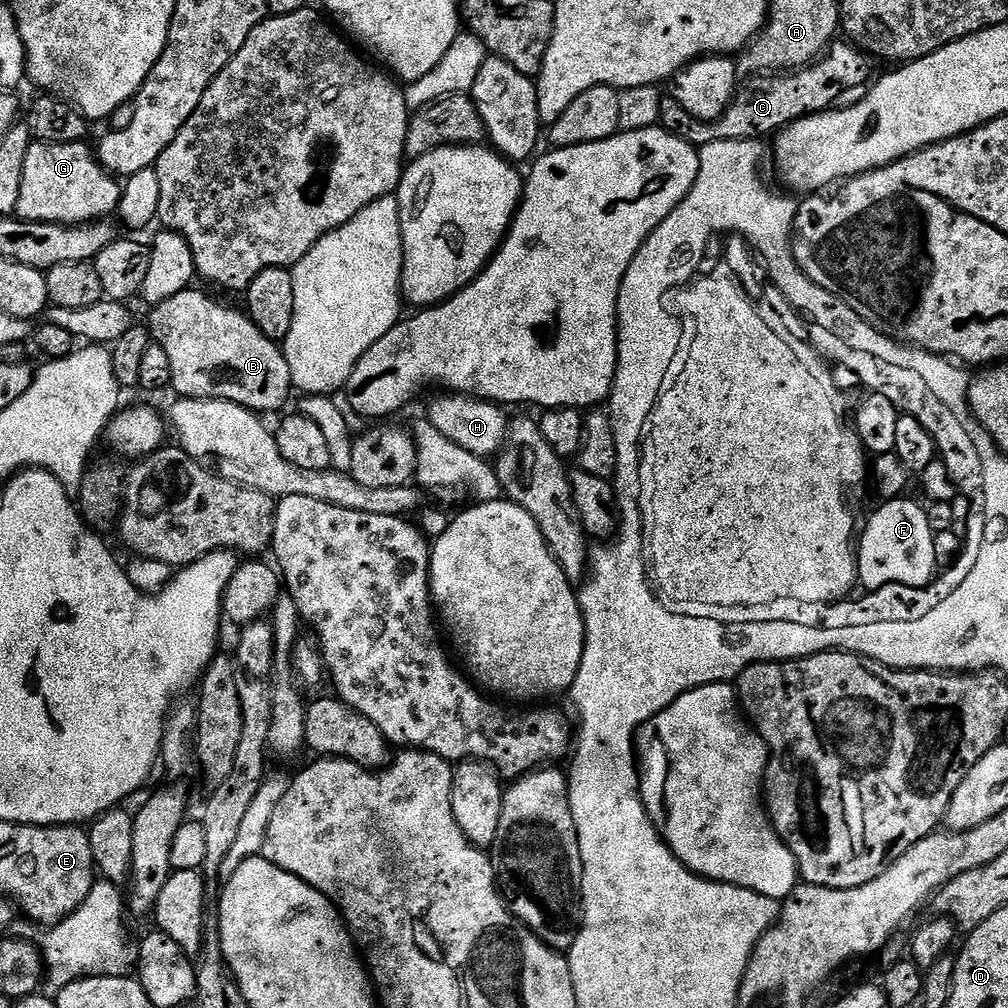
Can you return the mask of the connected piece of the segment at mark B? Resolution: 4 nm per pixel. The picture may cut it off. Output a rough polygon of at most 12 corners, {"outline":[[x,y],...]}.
{"outline":[[196,291],[151,309],[171,391],[257,414],[294,392],[283,347]]}

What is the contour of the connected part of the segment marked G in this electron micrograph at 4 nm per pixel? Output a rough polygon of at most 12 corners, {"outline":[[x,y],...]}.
{"outline":[[87,143],[26,150],[16,216],[111,217],[121,181]]}

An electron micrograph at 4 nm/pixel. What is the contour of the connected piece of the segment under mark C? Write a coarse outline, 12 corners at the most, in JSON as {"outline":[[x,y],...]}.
{"outline":[[851,42],[741,83],[717,120],[661,98],[659,127],[703,146],[760,140],[873,79]]}

